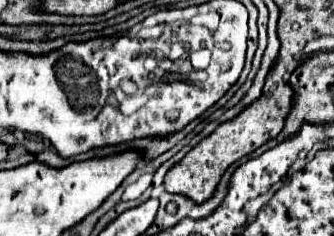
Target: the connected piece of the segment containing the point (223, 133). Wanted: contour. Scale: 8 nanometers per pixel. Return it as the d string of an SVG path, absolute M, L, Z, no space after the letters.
M279 55L265 79L265 87L259 99L255 99L251 105L247 105L235 119L229 119L221 123L209 137L199 141L179 163L175 163L167 175L165 175L165 189L169 193L181 193L195 203L203 203L213 195L219 177L225 173L229 165L243 159L245 155L253 153L257 147L267 143L269 139L275 139L281 129L283 121L291 109L291 89L285 85L285 71L279 69Z

